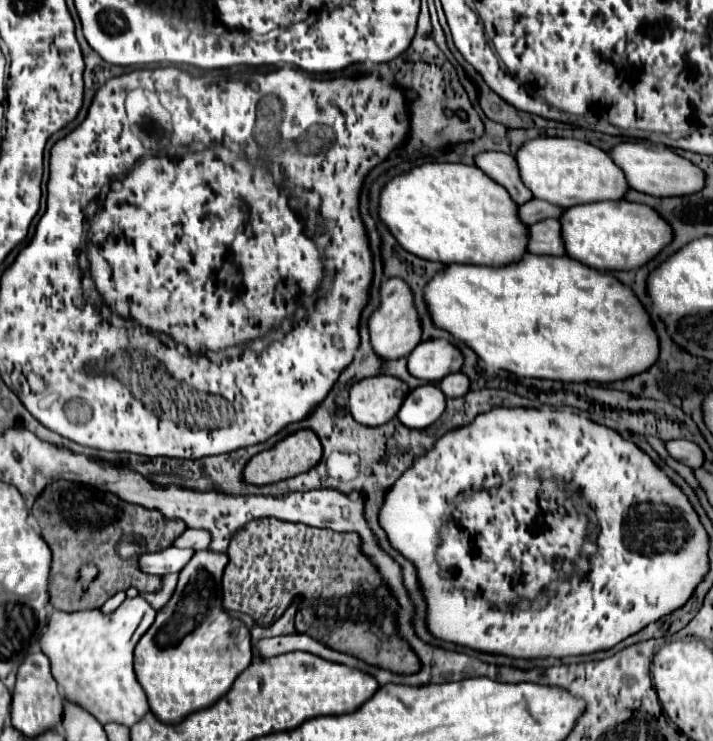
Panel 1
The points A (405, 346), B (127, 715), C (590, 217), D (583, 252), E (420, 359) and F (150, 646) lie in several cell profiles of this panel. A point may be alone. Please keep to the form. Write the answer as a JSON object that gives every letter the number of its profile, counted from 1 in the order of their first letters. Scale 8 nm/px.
{"A":1,"B":2,"C":3,"D":3,"E":4,"F":5}

